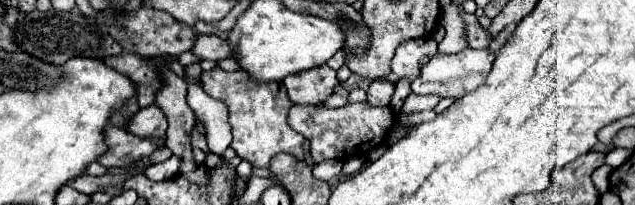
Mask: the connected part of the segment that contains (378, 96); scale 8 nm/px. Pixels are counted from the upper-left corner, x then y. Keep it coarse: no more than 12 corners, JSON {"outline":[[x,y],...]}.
{"outline":[[373,80],[367,104],[387,106],[395,86],[387,80]]}

